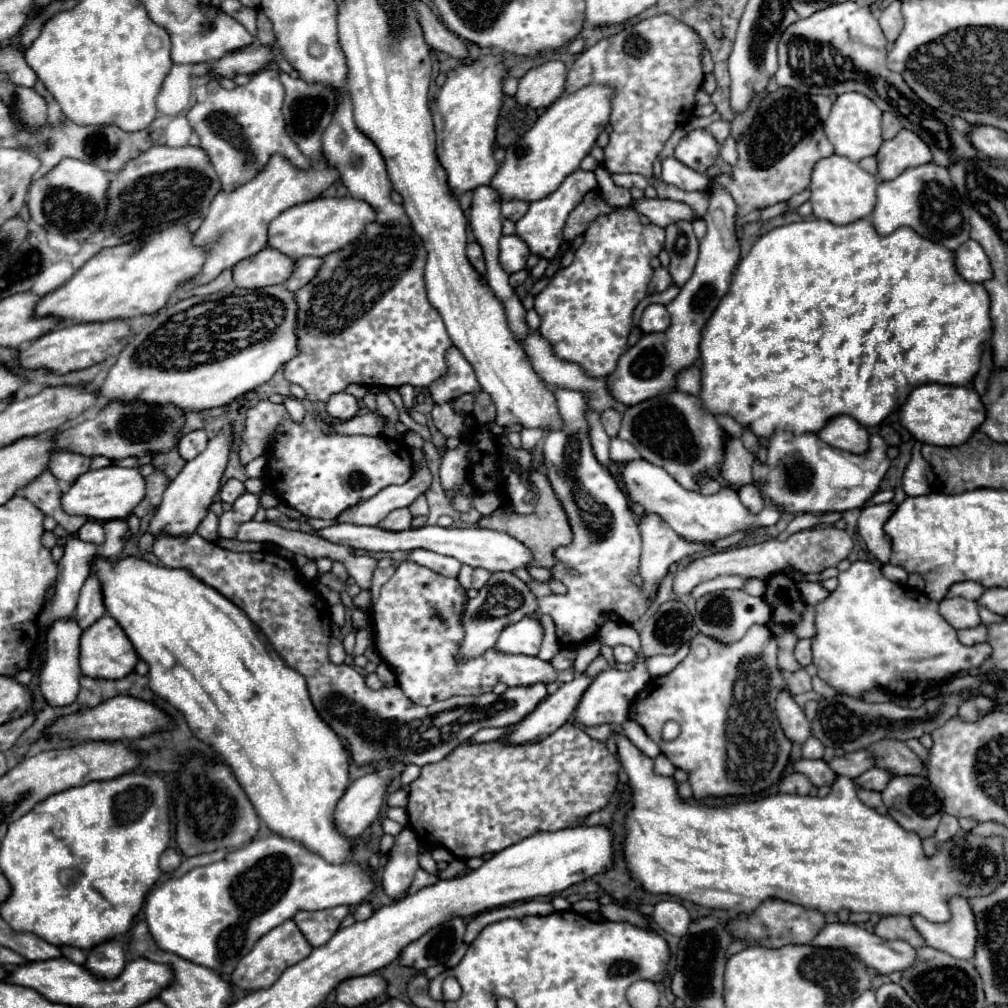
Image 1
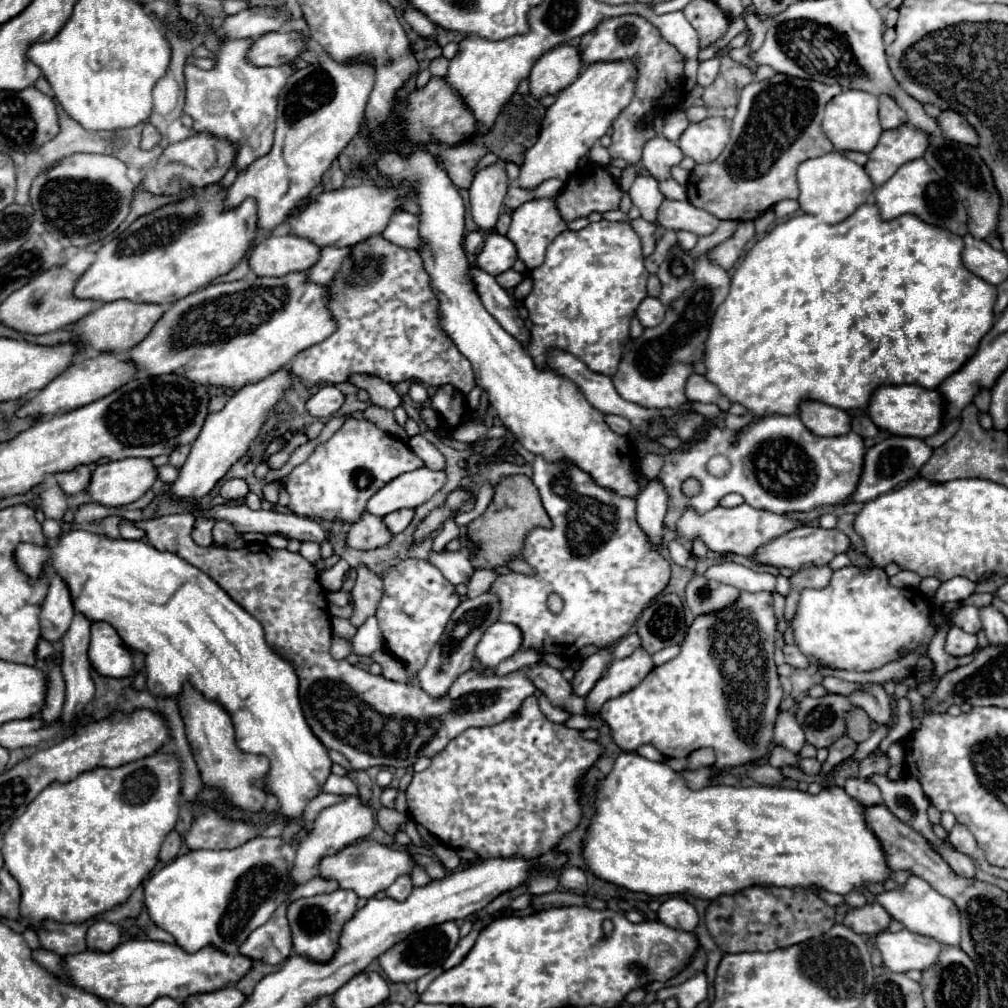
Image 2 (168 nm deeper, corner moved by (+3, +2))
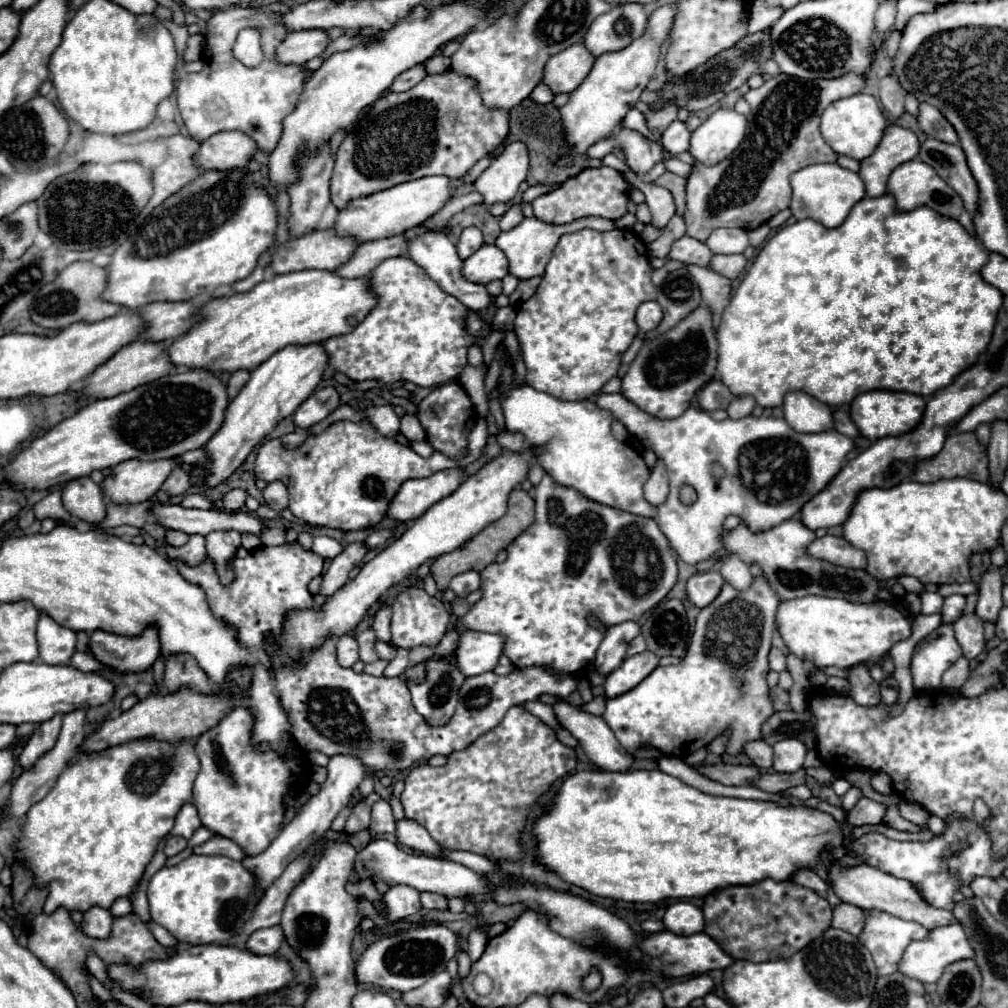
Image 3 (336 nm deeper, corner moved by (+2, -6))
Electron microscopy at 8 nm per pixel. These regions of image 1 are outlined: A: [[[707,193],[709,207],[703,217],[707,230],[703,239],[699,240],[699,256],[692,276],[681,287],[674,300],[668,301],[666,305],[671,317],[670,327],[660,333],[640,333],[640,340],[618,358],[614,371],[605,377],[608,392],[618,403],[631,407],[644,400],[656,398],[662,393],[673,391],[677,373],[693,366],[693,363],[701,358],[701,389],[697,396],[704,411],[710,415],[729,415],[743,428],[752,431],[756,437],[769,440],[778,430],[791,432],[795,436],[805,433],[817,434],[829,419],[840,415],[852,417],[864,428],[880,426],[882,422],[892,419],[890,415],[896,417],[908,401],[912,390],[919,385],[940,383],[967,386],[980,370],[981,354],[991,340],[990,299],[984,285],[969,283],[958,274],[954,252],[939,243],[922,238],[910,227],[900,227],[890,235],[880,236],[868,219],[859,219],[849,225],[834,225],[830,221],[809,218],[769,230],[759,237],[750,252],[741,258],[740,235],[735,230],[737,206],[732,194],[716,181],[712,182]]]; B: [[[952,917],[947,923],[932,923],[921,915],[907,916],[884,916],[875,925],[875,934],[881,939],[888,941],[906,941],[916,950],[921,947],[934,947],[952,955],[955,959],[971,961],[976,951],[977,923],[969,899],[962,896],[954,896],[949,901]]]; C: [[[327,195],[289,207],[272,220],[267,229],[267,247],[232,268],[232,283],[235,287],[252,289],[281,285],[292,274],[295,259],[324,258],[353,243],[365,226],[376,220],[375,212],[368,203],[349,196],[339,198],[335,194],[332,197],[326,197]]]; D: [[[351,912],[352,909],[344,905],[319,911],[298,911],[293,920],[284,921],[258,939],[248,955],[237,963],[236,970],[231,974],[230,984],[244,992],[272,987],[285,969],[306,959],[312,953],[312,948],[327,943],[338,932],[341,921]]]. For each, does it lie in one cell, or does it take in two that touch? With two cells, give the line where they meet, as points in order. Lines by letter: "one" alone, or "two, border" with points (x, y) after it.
A: two, border (741, 258), (734, 267), (727, 291), (701, 328), (698, 346), (701, 357)
B: two, border (911, 918), (911, 923), (924, 939), (925, 945)
C: two, border (267, 246), (275, 248), (294, 259)
D: two, border (292, 920), (301, 933), (312, 947)

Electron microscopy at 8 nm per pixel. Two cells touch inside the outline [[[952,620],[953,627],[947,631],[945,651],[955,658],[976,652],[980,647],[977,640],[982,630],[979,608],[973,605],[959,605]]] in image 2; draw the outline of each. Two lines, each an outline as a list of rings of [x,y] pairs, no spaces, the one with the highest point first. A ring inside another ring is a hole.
[[[959,605],[952,620],[953,626],[957,626],[965,633],[981,635],[982,624],[979,608],[973,605]]]
[[[953,626],[947,631],[944,649],[955,658],[970,655],[970,653],[976,652],[980,647],[980,643],[977,644],[979,638],[979,635],[965,633],[965,631],[959,629],[957,626]]]

